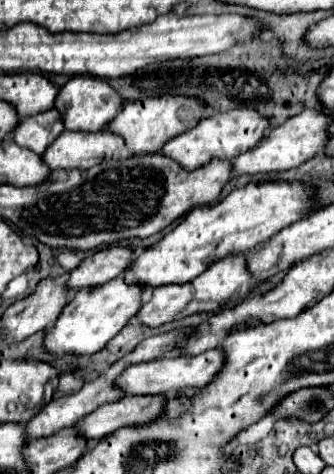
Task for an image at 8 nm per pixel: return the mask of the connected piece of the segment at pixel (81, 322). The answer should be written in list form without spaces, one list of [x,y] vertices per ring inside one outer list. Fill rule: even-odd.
[[[113,278],[95,288],[81,288],[75,292],[73,300],[63,308],[57,318],[57,326],[47,330],[45,346],[51,354],[93,354],[101,350],[131,318],[137,316],[141,308],[143,288],[139,284],[127,284],[125,278]]]

